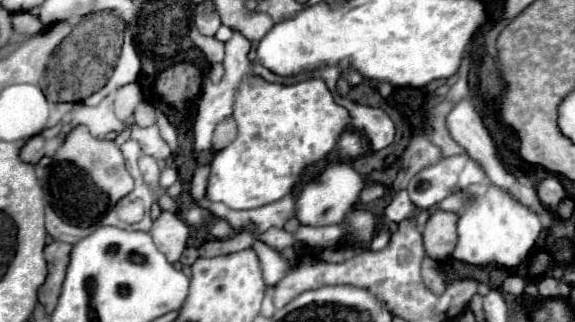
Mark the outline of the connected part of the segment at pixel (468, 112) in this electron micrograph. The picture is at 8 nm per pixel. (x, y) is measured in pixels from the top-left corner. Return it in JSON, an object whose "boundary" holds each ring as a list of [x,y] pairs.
{"boundary":[[[463,99],[461,103],[457,103],[457,107],[455,107],[455,109],[449,113],[449,117],[447,117],[447,127],[449,127],[451,137],[467,151],[467,155],[469,155],[471,159],[475,159],[475,161],[481,165],[481,169],[485,171],[485,175],[489,177],[489,181],[491,181],[493,185],[505,189],[509,195],[517,197],[517,201],[521,201],[521,205],[525,205],[527,209],[531,209],[531,211],[535,211],[535,213],[539,213],[539,215],[549,213],[549,211],[543,207],[543,203],[539,201],[535,187],[521,185],[519,179],[517,179],[515,175],[511,175],[511,173],[505,169],[505,165],[503,165],[503,161],[501,161],[499,153],[497,153],[495,141],[493,141],[493,137],[489,135],[489,131],[485,129],[483,119],[481,119],[481,115],[477,113],[477,109],[475,109],[475,105],[471,103],[471,99]]]}

